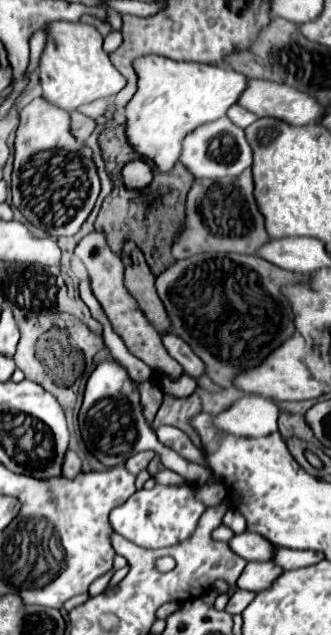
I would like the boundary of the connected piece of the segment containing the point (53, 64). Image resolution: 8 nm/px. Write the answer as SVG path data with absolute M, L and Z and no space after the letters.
M50 23L48 27L48 41L40 59L40 85L42 97L64 109L76 111L80 105L92 103L102 97L116 95L124 85L124 75L112 67L108 53L102 49L102 35L86 23Z

